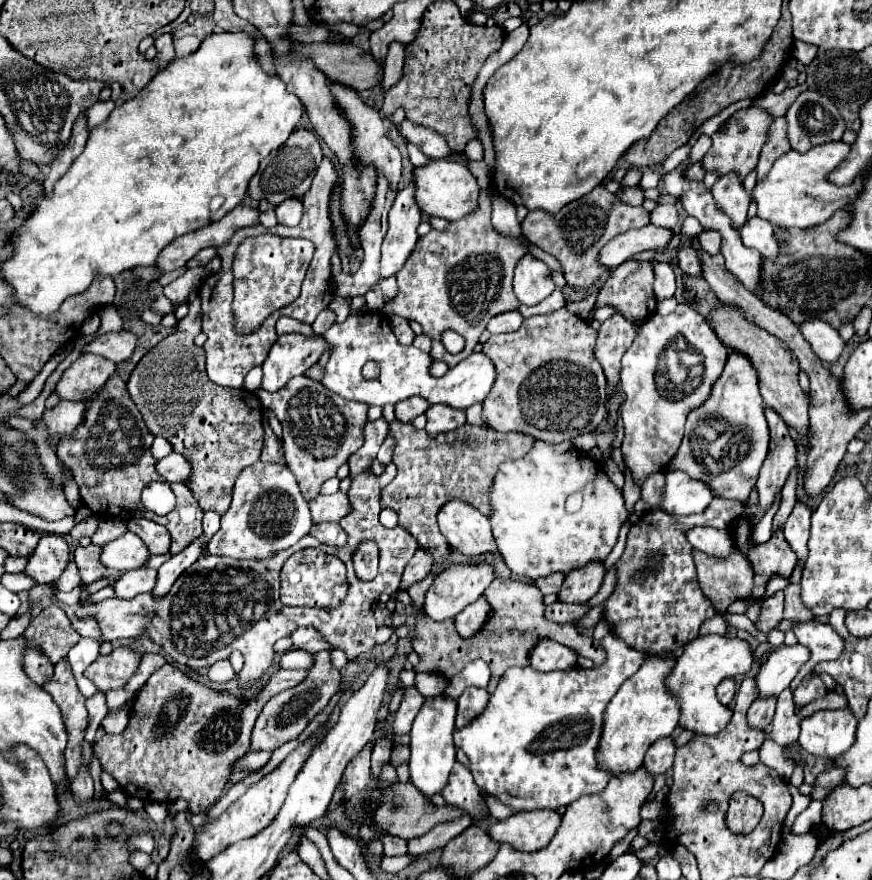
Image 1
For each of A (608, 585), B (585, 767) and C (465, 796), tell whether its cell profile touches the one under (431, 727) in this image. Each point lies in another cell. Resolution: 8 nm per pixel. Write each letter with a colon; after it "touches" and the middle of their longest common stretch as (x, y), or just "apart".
A: apart
B: touches (453, 739)
C: touches (448, 777)

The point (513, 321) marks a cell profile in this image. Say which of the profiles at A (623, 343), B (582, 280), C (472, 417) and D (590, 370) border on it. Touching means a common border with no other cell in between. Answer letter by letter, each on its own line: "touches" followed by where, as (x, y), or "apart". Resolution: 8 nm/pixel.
A: apart
B: apart
C: apart
D: touches (511, 331)

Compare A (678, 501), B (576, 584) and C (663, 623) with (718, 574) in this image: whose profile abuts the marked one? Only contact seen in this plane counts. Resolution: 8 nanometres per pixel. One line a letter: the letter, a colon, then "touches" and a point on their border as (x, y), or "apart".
A: apart
B: apart
C: touches (699, 584)

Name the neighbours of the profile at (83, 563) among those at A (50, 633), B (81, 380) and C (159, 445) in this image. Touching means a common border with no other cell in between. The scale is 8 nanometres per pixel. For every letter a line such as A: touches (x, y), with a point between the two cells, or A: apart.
A: apart
B: apart
C: apart

